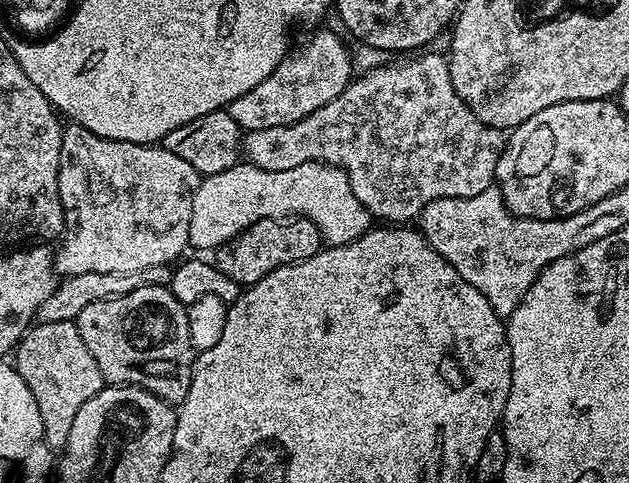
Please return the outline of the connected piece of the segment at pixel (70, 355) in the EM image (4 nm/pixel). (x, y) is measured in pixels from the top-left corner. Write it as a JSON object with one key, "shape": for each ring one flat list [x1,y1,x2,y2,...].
{"shape":[[68,320,34,323,17,341,16,356,17,372,23,382,27,382,27,390,31,390,35,406,39,406,39,418,43,418,46,446,50,450,64,449,71,434,71,425,75,422,75,414,79,414,87,398,95,398,103,387,101,371,99,366,95,366,95,358,91,358,91,350,87,350,83,338,79,338,76,323]]}

